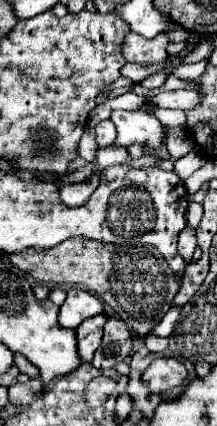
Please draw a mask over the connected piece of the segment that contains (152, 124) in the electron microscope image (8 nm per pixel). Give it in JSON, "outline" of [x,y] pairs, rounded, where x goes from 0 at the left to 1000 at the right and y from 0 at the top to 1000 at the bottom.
{"outline":[[[525,258],[507,282],[535,291],[544,300],[544,319],[535,319],[535,338],[553,343],[599,343],[599,338],[645,338],[645,343],[691,343],[691,347],[728,347],[747,333],[747,291],[673,268],[673,258]]]}

